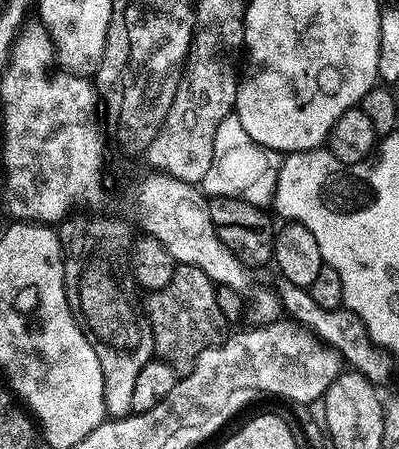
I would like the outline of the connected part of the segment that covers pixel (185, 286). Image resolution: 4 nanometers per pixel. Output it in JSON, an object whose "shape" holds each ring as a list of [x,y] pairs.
{"shape":[[[179,265],[170,286],[151,293],[147,298],[146,315],[152,328],[152,347],[159,359],[170,365],[191,365],[208,348],[219,344],[226,336],[222,310],[216,301],[217,285],[198,270],[198,266]]]}

